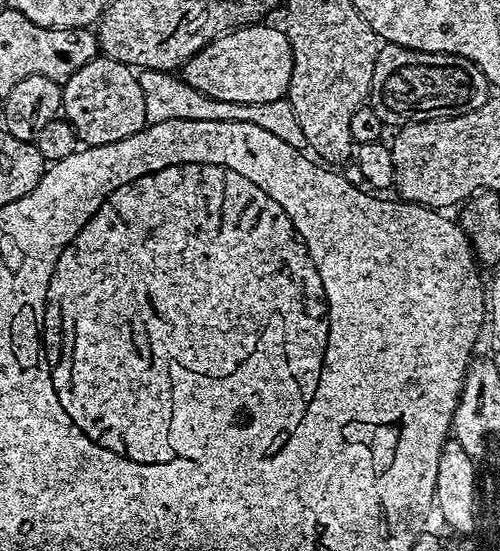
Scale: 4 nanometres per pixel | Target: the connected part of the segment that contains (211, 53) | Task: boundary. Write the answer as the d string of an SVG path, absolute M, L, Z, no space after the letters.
M275 26L246 27L243 31L234 31L223 39L217 40L190 63L190 77L202 89L218 97L230 97L230 101L270 101L282 99L288 94L292 76L292 44L288 42L283 30L275 31Z

